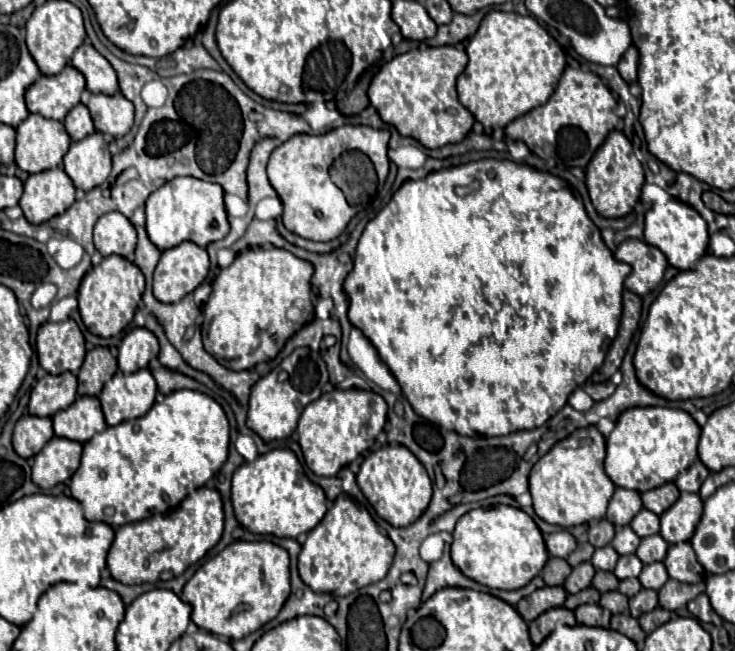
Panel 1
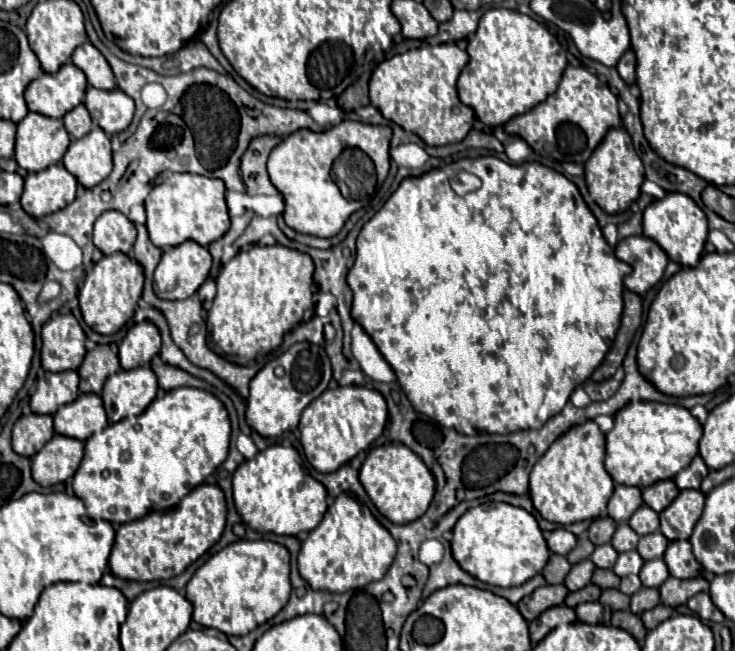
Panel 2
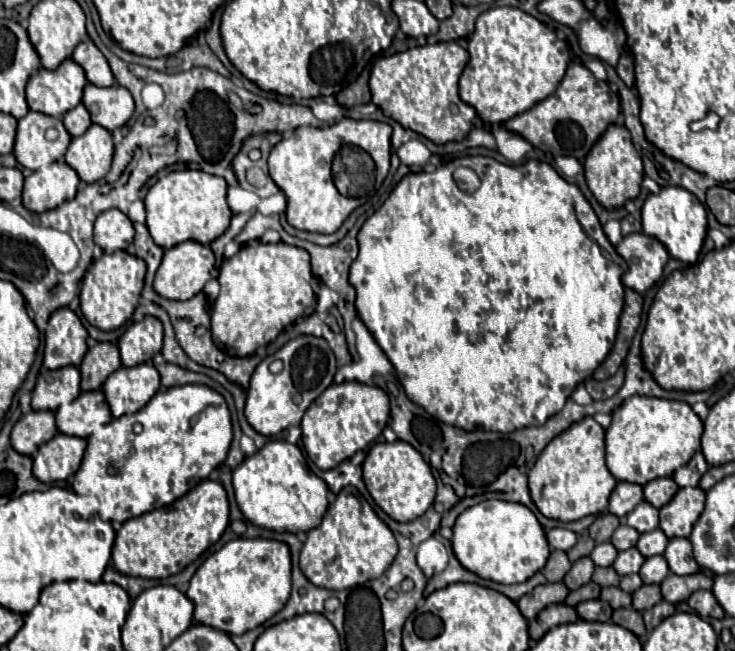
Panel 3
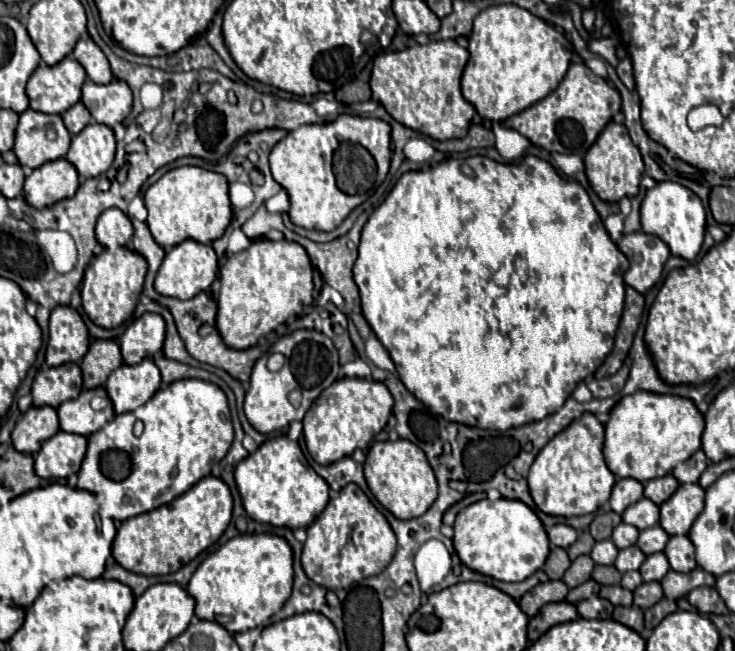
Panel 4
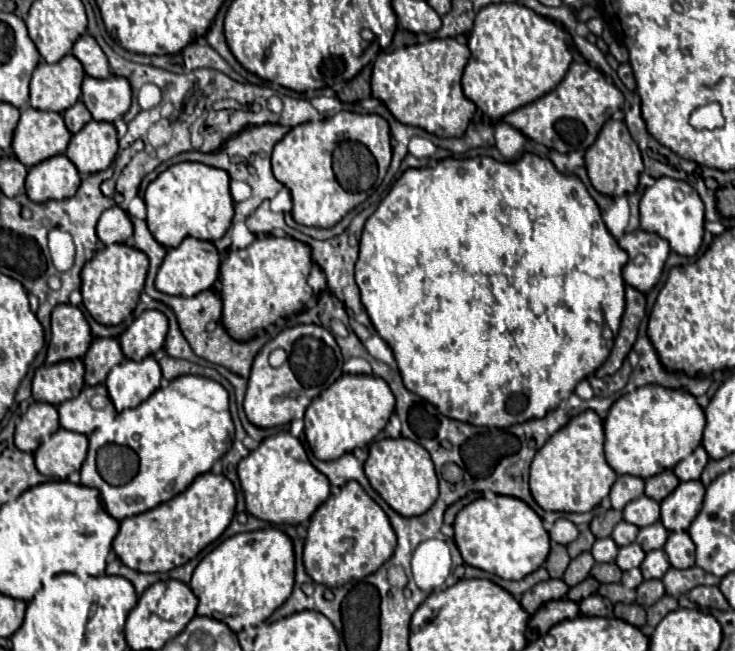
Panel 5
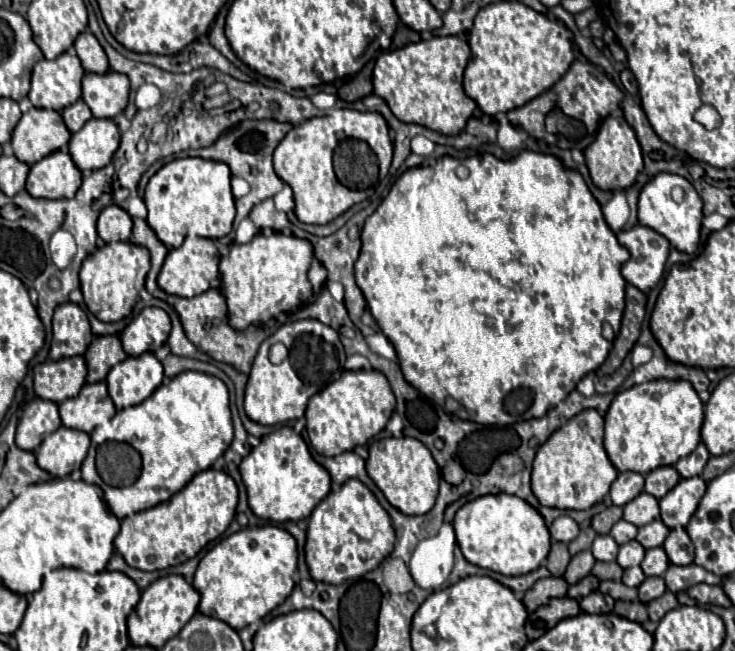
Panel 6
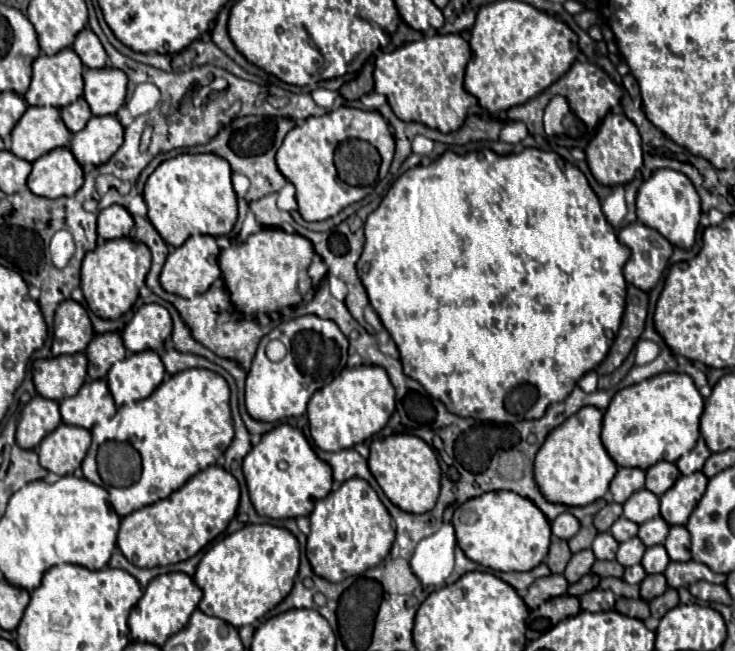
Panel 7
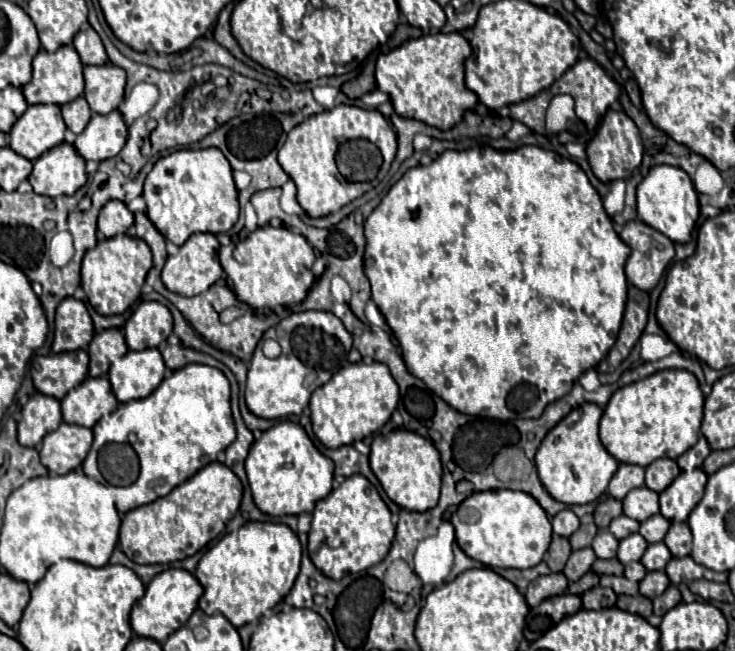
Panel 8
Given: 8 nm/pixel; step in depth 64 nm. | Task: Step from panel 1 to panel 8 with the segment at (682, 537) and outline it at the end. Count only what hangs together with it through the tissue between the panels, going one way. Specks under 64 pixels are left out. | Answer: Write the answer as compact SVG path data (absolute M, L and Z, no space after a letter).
M682 472L662 494L660 494L660 514L670 522L686 522L692 508L700 502L706 486L706 472Z

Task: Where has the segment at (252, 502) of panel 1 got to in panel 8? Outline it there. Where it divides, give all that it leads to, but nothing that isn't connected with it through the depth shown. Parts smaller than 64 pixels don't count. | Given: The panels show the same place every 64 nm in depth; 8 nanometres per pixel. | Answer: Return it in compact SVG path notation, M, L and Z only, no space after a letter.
M288 420L262 432L262 438L252 444L246 458L246 474L254 504L268 516L312 512L314 504L328 496L334 480L332 460L318 452L300 424Z

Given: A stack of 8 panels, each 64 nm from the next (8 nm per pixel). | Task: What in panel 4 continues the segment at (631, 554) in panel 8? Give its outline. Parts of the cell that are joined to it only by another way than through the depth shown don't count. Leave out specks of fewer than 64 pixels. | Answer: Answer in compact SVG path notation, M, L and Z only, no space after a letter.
M630 546L630 548L624 548L618 552L618 558L614 562L614 566L624 574L624 572L630 572L630 570L638 570L644 562L644 554L638 546Z

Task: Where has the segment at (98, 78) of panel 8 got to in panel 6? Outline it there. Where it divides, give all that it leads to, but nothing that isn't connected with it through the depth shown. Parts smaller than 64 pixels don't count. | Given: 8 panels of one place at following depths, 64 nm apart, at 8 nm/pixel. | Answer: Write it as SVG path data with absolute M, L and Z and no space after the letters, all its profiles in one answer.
M86 74L82 78L82 100L92 110L94 118L114 118L128 104L130 82L124 74Z

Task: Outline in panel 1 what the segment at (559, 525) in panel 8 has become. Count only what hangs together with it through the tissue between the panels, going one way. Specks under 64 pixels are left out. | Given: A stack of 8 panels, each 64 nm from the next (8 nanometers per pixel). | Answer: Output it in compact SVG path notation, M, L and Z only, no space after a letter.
M560 530L560 532L552 532L548 538L546 538L546 548L550 552L550 556L556 556L556 558L568 558L568 554L576 548L576 540L570 532L566 530Z

